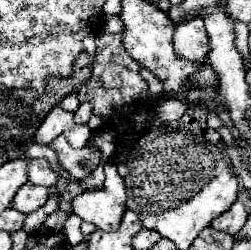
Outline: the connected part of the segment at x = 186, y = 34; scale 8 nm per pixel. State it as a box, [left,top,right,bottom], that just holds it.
[174,18,208,62]

